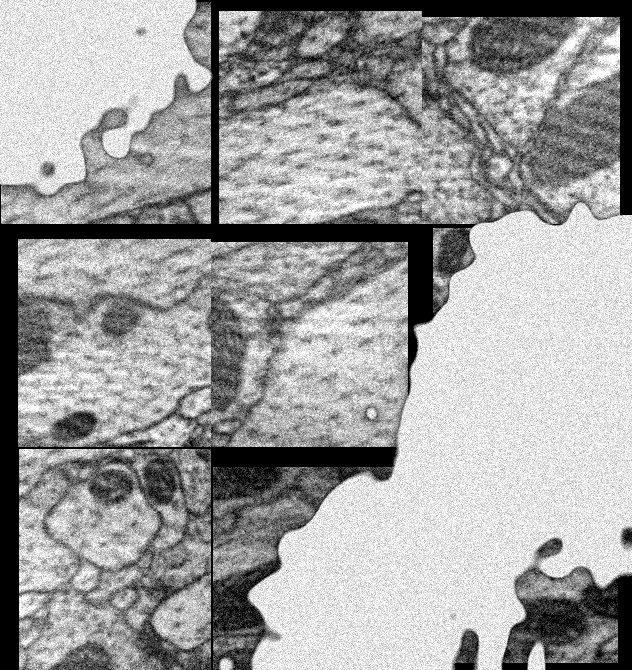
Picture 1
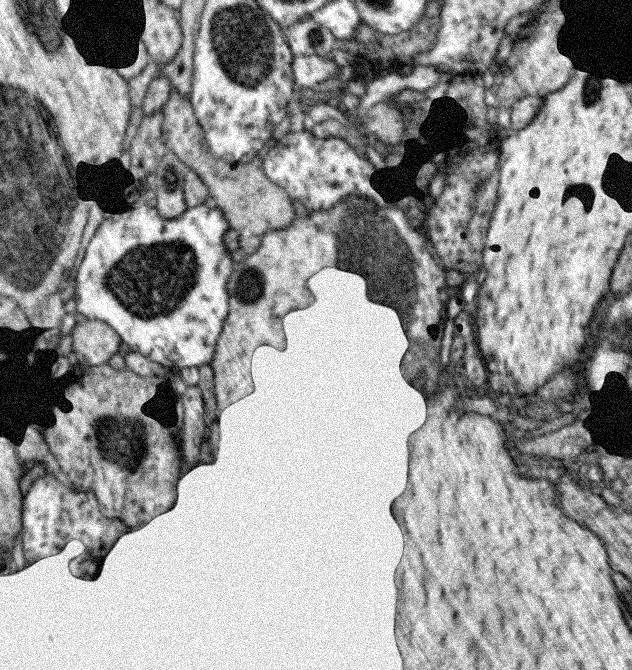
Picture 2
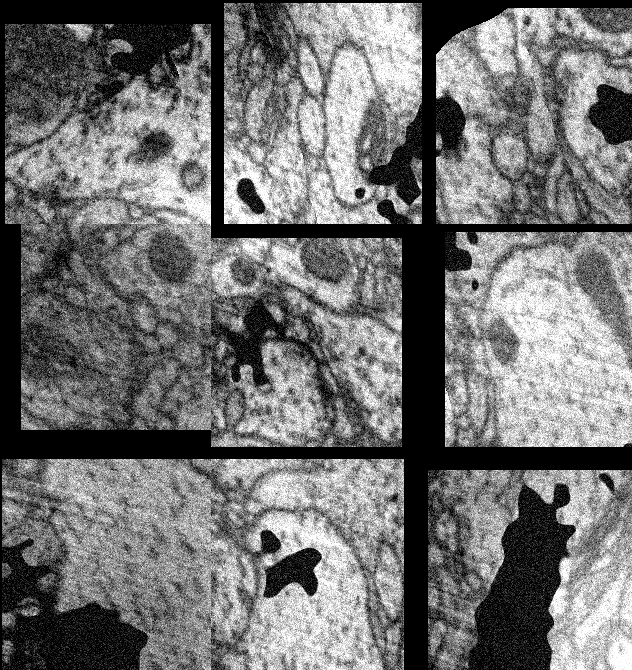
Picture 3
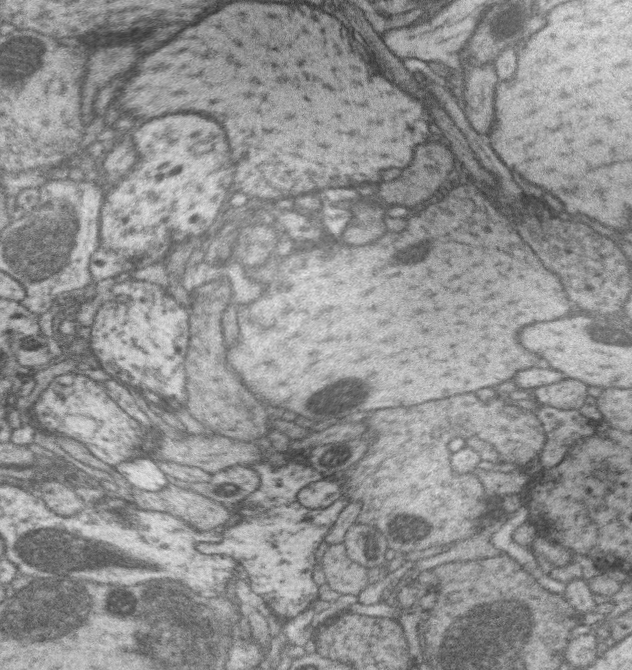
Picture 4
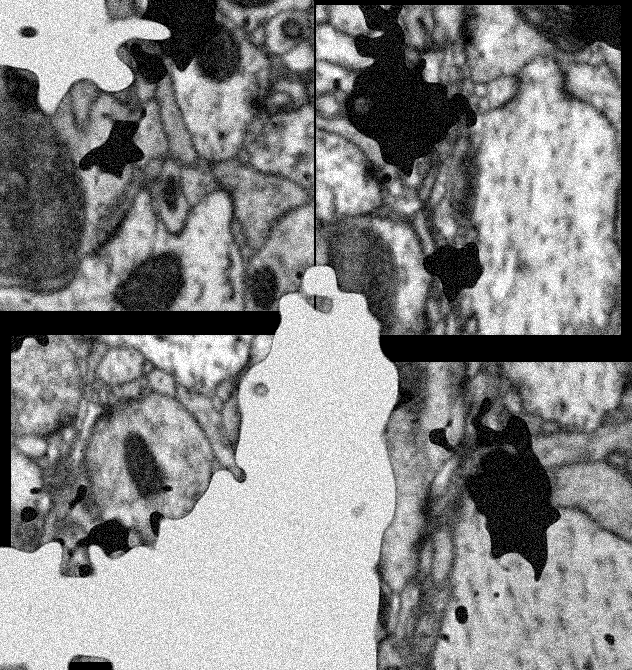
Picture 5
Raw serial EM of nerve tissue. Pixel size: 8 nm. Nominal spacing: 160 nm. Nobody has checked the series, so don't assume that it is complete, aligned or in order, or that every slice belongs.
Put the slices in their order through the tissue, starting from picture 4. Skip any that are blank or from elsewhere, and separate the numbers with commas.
4, 3, 5, 2, 1

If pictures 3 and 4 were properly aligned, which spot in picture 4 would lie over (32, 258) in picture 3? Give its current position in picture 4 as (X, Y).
(392, 640)

